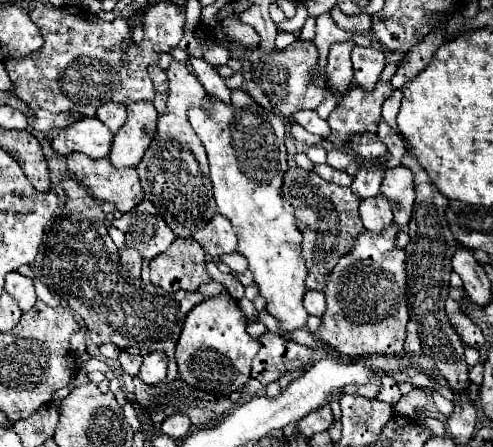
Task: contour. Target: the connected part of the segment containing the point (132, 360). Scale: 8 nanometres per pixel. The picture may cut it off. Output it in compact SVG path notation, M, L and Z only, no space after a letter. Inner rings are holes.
M120 350L118 360L120 360L122 368L124 368L130 376L136 376L136 374L138 374L138 368L140 368L140 364L142 364L142 356L134 356L134 354L130 354L128 350Z

